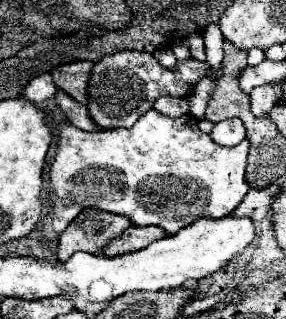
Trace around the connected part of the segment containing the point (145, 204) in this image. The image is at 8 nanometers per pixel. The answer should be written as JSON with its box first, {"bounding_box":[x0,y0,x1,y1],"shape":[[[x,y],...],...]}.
{"bounding_box":[50,110,250,234],"shape":[[[148,110],[132,128],[114,128],[84,132],[70,122],[58,126],[60,142],[54,164],[50,168],[52,188],[52,226],[56,234],[62,234],[66,226],[86,208],[100,208],[112,214],[126,216],[134,226],[162,226],[168,234],[176,234],[184,226],[196,222],[196,218],[228,216],[246,196],[250,184],[246,180],[250,142],[242,140],[234,148],[224,148],[212,142],[210,134],[198,130],[198,120],[192,114],[180,118],[168,118],[158,110]]]}

